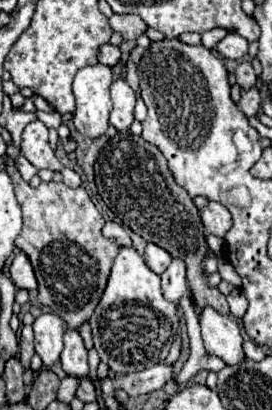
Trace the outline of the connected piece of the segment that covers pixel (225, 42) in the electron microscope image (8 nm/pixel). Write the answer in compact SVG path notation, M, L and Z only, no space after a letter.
M228 33L218 45L216 51L226 59L240 59L248 53L248 41L238 33Z

